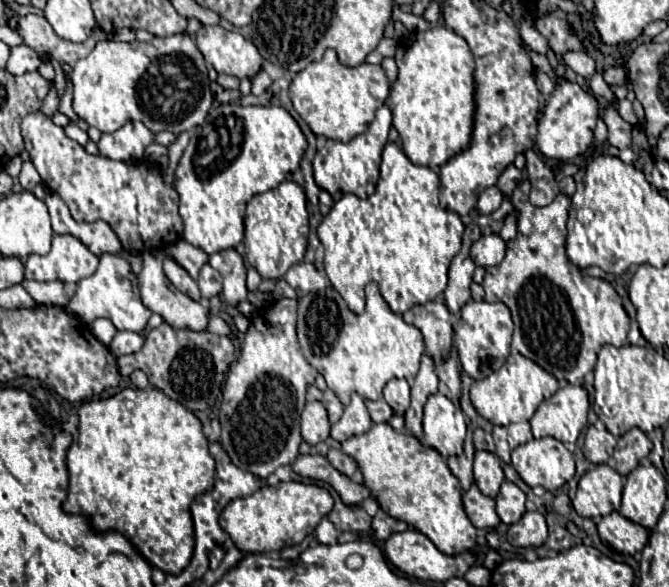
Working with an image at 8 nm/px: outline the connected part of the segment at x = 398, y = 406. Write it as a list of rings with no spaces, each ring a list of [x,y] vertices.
[[[407,380],[387,382],[383,396],[395,414],[405,414],[405,410],[409,408],[409,384],[407,384]]]

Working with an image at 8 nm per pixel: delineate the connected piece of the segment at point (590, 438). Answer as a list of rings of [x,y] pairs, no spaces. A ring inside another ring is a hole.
[[[589,426],[583,446],[583,453],[593,464],[605,464],[614,452],[617,440],[603,428]]]

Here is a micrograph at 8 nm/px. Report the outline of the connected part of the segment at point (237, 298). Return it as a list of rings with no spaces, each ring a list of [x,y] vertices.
[[[223,250],[209,258],[209,264],[223,276],[223,292],[221,298],[227,306],[237,306],[247,300],[247,268],[243,258],[235,250]]]

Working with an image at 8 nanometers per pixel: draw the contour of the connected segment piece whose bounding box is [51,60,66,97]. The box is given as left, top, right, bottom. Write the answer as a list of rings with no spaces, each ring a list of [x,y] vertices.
[[[51,60],[51,64],[53,65],[55,73],[56,73],[55,86],[56,86],[59,96],[61,97],[64,94],[65,89],[66,89],[65,73],[61,65],[58,62],[55,62],[55,60]]]

